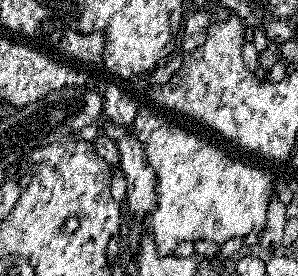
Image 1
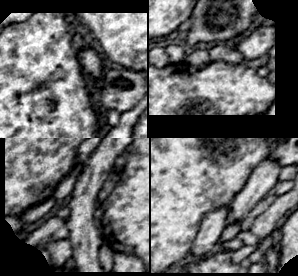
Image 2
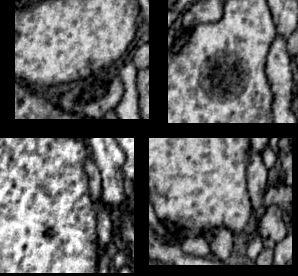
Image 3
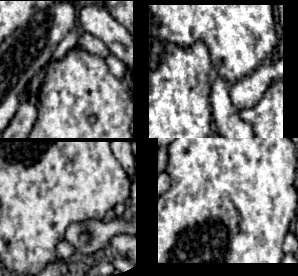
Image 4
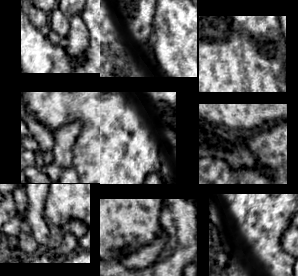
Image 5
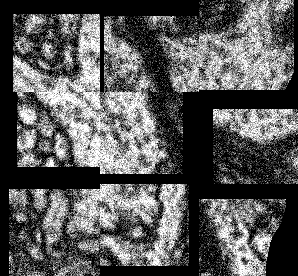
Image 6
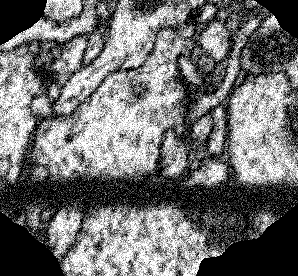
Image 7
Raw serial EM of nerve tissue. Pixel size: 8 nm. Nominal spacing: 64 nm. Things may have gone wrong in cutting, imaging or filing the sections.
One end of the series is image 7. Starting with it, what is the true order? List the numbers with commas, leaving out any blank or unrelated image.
7, 2, 3, 5, 6, 1, 4

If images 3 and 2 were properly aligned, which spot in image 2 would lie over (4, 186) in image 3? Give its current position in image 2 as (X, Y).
(18, 99)

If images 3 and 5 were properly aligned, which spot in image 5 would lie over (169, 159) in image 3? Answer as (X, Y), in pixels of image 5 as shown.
(122, 159)

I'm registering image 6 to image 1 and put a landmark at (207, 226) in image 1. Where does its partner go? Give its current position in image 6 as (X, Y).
(109, 217)

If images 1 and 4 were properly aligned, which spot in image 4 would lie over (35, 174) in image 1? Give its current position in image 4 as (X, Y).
(38, 94)

